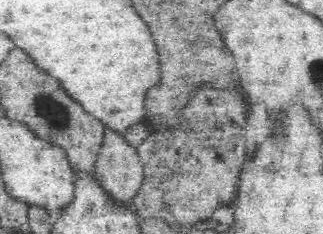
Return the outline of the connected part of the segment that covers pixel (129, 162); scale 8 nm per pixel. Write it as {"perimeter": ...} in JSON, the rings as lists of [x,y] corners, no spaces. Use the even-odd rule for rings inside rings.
{"perimeter":[[[103,126],[102,147],[94,165],[98,182],[118,201],[130,203],[142,186],[143,165],[136,147],[110,126]]]}

